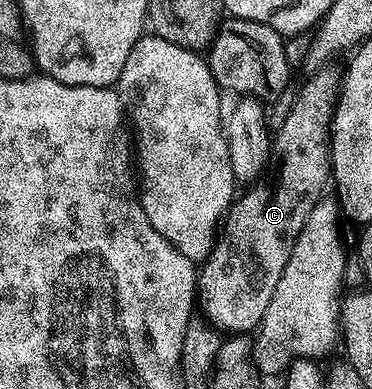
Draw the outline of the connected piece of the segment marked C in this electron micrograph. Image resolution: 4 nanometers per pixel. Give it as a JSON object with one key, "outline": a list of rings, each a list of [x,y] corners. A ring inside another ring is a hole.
{"outline":[[[324,65],[318,68],[311,75],[312,79],[300,89],[295,95],[295,100],[291,103],[291,108],[287,111],[287,116],[283,119],[283,124],[279,128],[274,128],[273,138],[271,140],[271,156],[267,159],[267,166],[260,178],[254,180],[246,188],[247,191],[238,196],[232,202],[230,209],[221,224],[221,230],[218,232],[215,240],[215,247],[211,250],[210,255],[202,260],[201,266],[197,271],[197,307],[210,326],[218,329],[223,333],[251,333],[258,328],[261,317],[265,317],[265,309],[269,309],[269,300],[272,299],[273,293],[277,290],[277,281],[281,281],[281,273],[285,273],[285,265],[289,265],[289,253],[293,253],[293,245],[297,245],[297,237],[301,233],[301,229],[305,229],[305,221],[309,221],[309,213],[313,213],[315,206],[319,204],[320,199],[324,198],[326,189],[332,182],[331,173],[331,122],[335,116],[335,102],[339,100],[339,89],[341,86],[340,68],[333,67],[335,65]]]}

